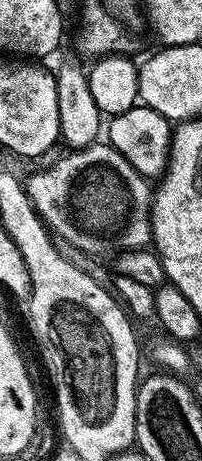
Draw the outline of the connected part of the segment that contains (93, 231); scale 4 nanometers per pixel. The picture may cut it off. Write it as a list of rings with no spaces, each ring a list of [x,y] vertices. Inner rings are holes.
[[[105,140],[66,153],[54,166],[31,175],[29,182],[27,178],[29,198],[42,222],[62,243],[70,242],[85,254],[116,256],[128,250],[146,249],[153,240],[150,179],[135,172]]]

